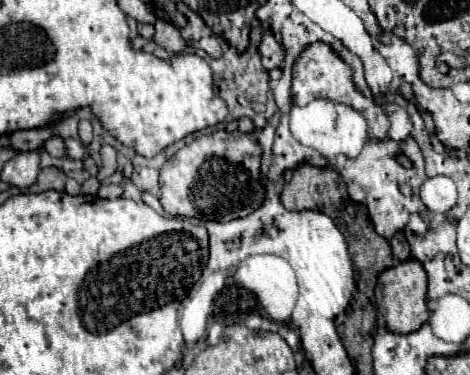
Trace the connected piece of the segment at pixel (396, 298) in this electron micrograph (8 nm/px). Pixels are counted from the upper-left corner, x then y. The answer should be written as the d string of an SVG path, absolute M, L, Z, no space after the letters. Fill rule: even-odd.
M408 259L404 263L396 263L394 267L380 273L378 285L376 285L376 307L378 307L378 313L382 315L382 323L388 331L406 335L406 333L420 329L430 319L430 311L426 307L426 271L424 271L424 267L418 261Z

